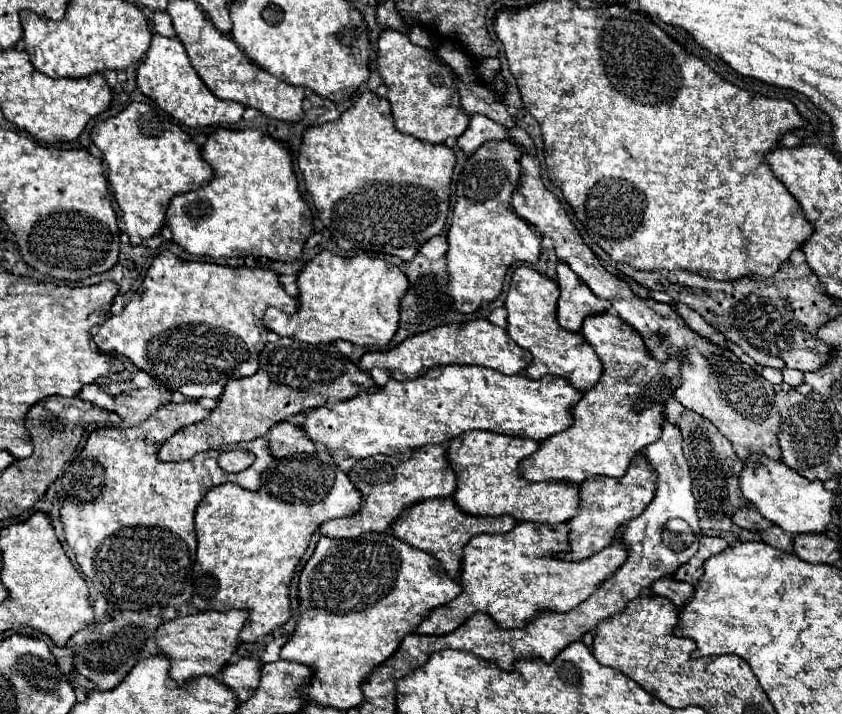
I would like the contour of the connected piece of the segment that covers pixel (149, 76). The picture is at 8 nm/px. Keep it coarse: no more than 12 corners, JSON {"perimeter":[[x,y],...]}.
{"perimeter":[[153,34],[137,86],[189,128],[235,124],[179,38]]}

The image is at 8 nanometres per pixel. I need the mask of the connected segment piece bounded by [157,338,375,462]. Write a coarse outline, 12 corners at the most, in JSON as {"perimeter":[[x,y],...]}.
{"perimeter":[[265,344],[161,462],[255,440],[323,402],[371,390],[335,346]]}

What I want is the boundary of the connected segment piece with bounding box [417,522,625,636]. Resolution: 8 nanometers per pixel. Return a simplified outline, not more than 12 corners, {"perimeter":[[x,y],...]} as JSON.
{"perimeter":[[519,522],[463,548],[463,594],[417,634],[475,612],[523,628],[567,612],[623,564],[611,544],[581,562],[567,524]]}

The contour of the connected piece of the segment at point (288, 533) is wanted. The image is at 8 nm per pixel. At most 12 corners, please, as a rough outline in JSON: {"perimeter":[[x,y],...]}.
{"perimeter":[[327,450],[195,512],[197,610],[247,610],[239,644],[291,616],[315,528],[361,492]]}

